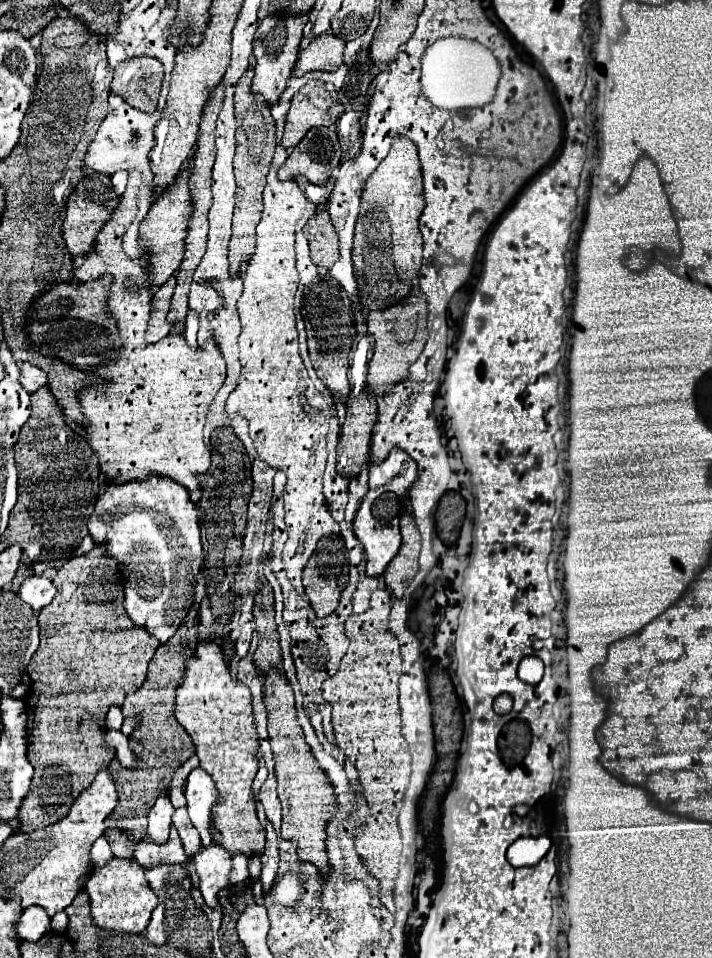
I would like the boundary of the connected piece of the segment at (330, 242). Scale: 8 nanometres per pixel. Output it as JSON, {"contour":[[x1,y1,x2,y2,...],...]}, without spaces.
{"contour":[[326,210,316,212,304,226,304,232,312,232,310,236,310,256,316,266,332,268,332,264,338,260,338,234,330,222,330,216]]}

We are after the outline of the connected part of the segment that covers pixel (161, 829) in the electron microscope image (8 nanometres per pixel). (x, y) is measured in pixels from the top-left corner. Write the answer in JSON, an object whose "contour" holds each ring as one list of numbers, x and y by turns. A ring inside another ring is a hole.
{"contour":[[162,788,162,794,158,796,154,808,148,814,148,834,158,842,166,842,168,840,168,832,170,832,170,822,172,822,172,814,174,814,174,806,168,798,168,792]]}

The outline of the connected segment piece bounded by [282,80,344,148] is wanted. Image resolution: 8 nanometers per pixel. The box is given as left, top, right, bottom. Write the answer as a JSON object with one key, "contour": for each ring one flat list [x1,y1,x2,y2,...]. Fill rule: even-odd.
{"contour":[[310,80,292,98,292,106,286,114,282,146,298,146,304,134,314,126,332,126,342,116,342,110,344,106,338,100,334,84]]}

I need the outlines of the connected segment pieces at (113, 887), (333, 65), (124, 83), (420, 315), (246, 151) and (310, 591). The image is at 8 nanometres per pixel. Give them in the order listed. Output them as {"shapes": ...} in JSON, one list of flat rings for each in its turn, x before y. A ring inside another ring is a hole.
{"shapes":[[[112,858,106,862,106,866,96,868,86,884,86,892,90,894,94,924,102,926,104,930,122,930,128,934,144,932,150,922,152,910,158,906,158,898,144,878,144,868,136,862,120,858]],[[320,34,306,48,300,50,292,74,300,78,312,70,334,72,342,64,342,56,344,56,344,42,334,34]],[[136,56,114,68,112,92,142,112,156,112,164,68,158,58]],[[412,286,412,292,404,298,404,302,386,310,372,310,368,314,368,332,374,336,374,356,368,364,368,380,404,380,408,376,408,366,418,360,428,340,426,316,428,302,418,286]],[[246,70,246,74,238,80,236,92,234,92,234,114,236,114,236,156,234,156,234,170,238,174,268,174,276,136,274,136,274,118,270,116,270,106,266,106,266,100,250,90,254,78,254,70]],[[338,536,320,540,316,552,312,554,312,558,308,560,308,564,304,568,302,580,304,580,304,588,306,588,306,598,308,598,310,606,314,608,316,616,326,618,328,614,332,614,338,608,340,594,348,584,348,550,344,546,344,540]]]}

